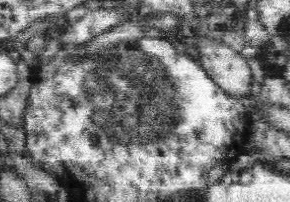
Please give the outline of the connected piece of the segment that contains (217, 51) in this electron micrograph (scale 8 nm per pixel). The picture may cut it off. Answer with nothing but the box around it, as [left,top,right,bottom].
[198,35,252,102]

